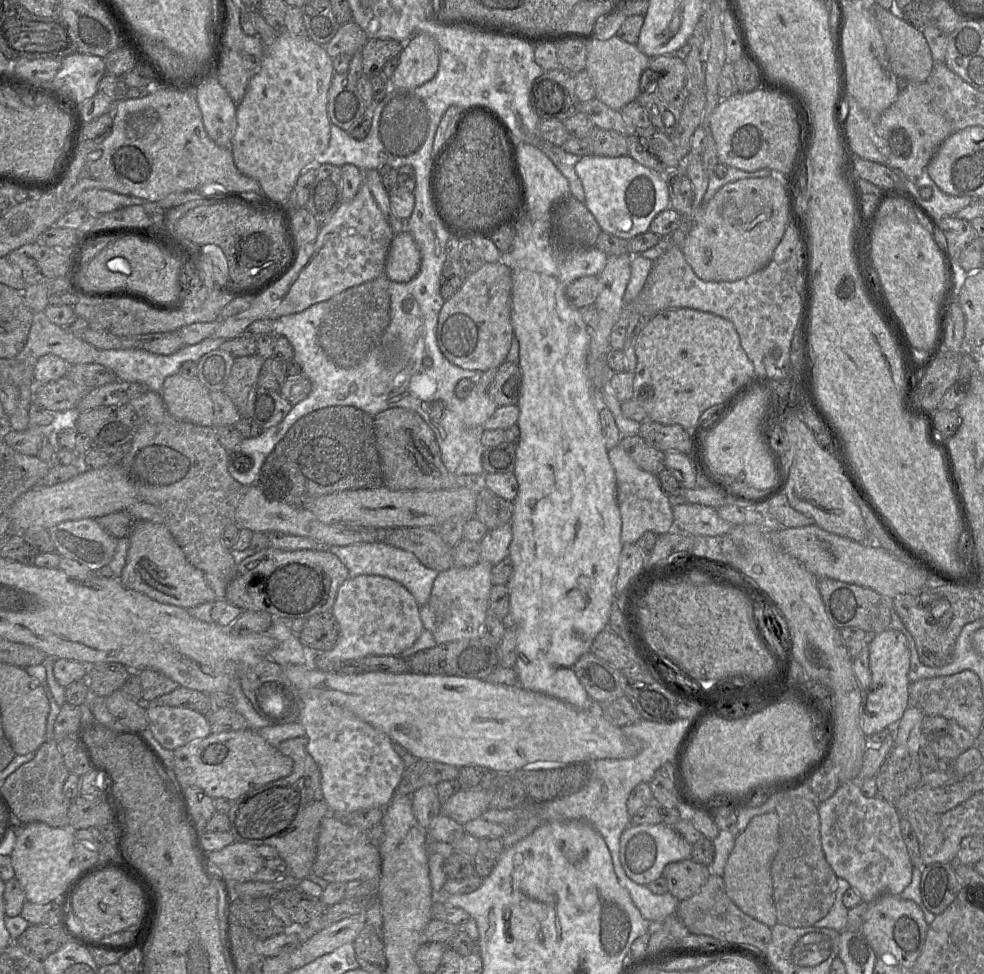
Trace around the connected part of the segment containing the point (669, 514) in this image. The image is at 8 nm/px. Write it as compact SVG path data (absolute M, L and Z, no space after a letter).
M620 444L608 450L608 457L616 476L616 500L621 517L621 542L634 544L647 531L657 535L673 531L675 529L673 507L668 495L662 490L657 475L639 468Z

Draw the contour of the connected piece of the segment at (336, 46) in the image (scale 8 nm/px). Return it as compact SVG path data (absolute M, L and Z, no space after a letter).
M353 20L340 25L334 37L324 46L330 57L341 53L353 55L361 51L368 37L364 30Z

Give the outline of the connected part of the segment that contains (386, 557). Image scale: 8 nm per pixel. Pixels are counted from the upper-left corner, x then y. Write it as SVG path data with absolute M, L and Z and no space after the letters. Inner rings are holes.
M356 543L347 546L330 546L334 554L348 569L349 577L377 575L395 580L403 585L414 597L419 606L428 604L433 583L439 572L424 566L411 552L386 543Z

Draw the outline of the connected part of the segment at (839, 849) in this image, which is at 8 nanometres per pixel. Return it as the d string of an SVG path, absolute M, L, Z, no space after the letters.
M851 781L841 783L832 797L819 804L818 811L825 857L836 876L845 879L863 901L871 903L882 895L900 895L910 884L914 866L893 804L879 796L865 797L859 781Z

